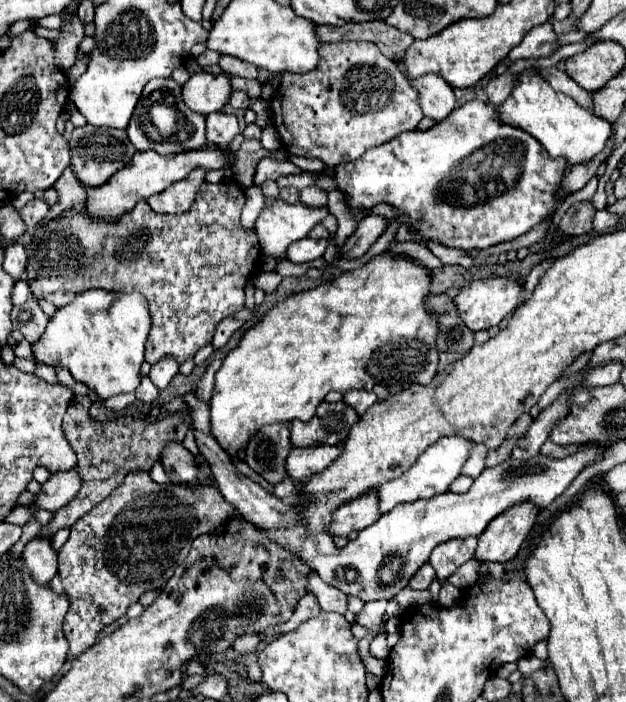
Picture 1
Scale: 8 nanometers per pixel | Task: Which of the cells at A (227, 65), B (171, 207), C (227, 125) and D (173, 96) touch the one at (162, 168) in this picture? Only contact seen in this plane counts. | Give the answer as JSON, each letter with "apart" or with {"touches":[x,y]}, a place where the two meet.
{"A":"apart","B":{"touches":[177,181]},"C":{"touches":[215,148]},"D":{"touches":[169,154]}}

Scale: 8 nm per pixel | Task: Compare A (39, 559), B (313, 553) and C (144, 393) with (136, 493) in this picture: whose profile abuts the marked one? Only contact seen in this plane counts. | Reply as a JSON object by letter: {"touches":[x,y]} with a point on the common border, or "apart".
{"A":{"touches":[57,561]},"B":{"touches":[223,495]},"C":"apart"}

